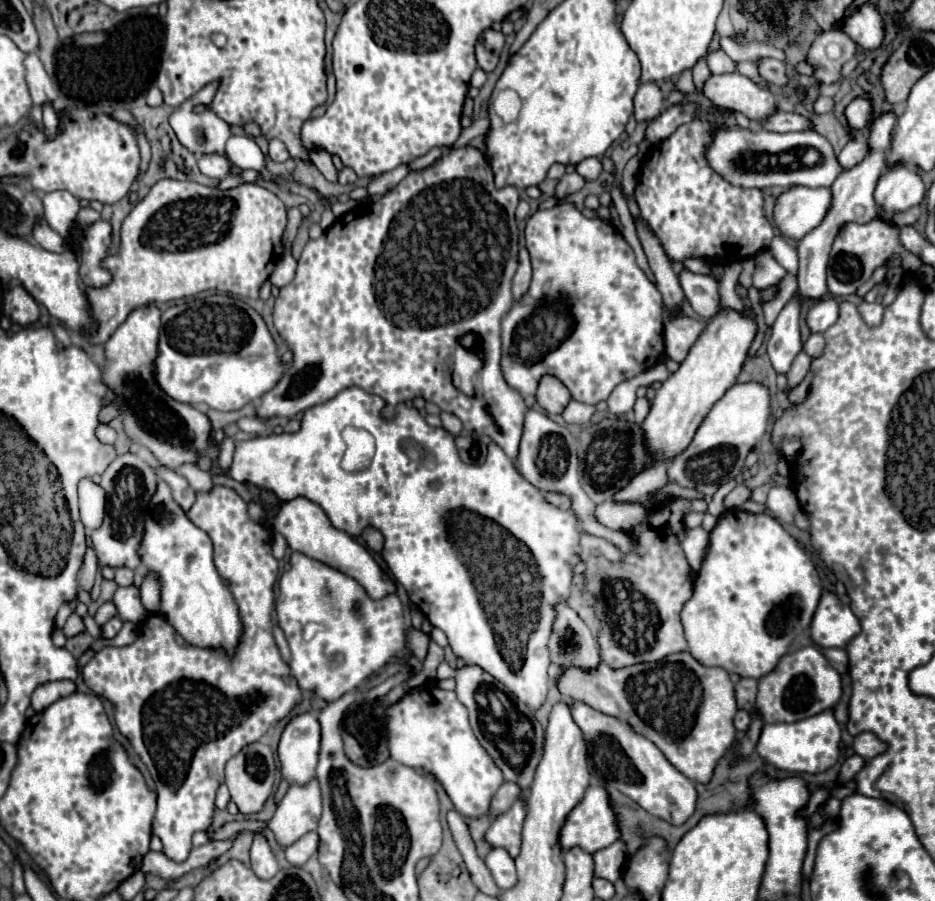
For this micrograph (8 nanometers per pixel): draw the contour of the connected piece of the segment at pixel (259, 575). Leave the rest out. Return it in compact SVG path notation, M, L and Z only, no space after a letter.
M212 486L212 490L208 492L198 492L196 494L196 502L194 506L188 510L188 518L200 528L204 530L212 544L214 544L214 564L216 564L216 570L218 574L228 582L228 588L238 604L238 610L240 610L240 618L242 618L242 626L244 626L244 634L242 634L242 640L236 648L236 652L232 656L226 656L224 652L218 652L218 650L204 650L204 648L194 648L194 646L178 646L176 644L176 632L174 628L160 616L160 614L152 614L150 618L146 618L142 622L142 628L144 632L140 632L136 636L136 640L128 646L122 646L122 648L116 648L116 646L106 646L102 648L100 652L94 654L94 658L82 668L82 676L84 676L84 682L86 686L96 694L96 696L102 696L106 700L110 700L116 708L116 714L114 714L114 720L116 720L116 726L120 730L120 734L124 734L128 738L128 742L132 744L134 752L140 756L140 760L146 764L154 784L156 784L156 794L158 794L158 808L156 808L156 816L154 816L154 824L152 824L152 832L162 840L164 844L164 854L174 860L174 862L184 862L190 854L190 848L192 848L192 834L198 832L198 830L208 830L212 826L212 820L214 820L214 796L216 796L216 790L218 786L224 782L224 766L226 762L236 756L236 752L240 752L240 748L246 748L248 744L252 742L258 742L266 732L268 728L282 720L300 700L302 700L302 694L300 694L300 688L296 684L296 680L290 676L290 668L284 664L282 656L280 656L280 650L274 642L274 636L272 636L272 608L274 608L274 584L278 580L278 560L272 556L272 532L266 524L258 524L258 522L252 522L250 516L248 516L248 504L236 494L236 490L228 488L228 486Z

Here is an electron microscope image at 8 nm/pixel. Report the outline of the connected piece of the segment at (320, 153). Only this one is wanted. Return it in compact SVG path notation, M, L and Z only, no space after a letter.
M316 148L310 152L310 160L312 164L322 172L322 176L328 180L328 182L338 182L338 172L332 164L332 158L330 154L324 150L324 148Z

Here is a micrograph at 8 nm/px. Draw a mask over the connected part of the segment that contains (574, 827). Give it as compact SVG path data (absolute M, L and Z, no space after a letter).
M590 786L584 794L584 798L572 808L572 812L566 816L562 828L560 828L560 836L558 836L558 844L562 848L562 852L568 852L570 848L578 846L588 854L594 854L596 850L602 850L606 846L610 846L612 842L618 840L620 832L616 828L616 816L610 808L608 802L608 794L604 792L602 786Z

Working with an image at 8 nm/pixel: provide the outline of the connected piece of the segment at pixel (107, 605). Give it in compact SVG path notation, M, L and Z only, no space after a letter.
M104 602L104 604L98 608L98 612L96 612L94 620L96 620L96 624L98 624L98 626L102 626L104 622L108 622L108 620L110 620L110 618L114 618L114 616L118 616L118 610L116 610L114 602Z

